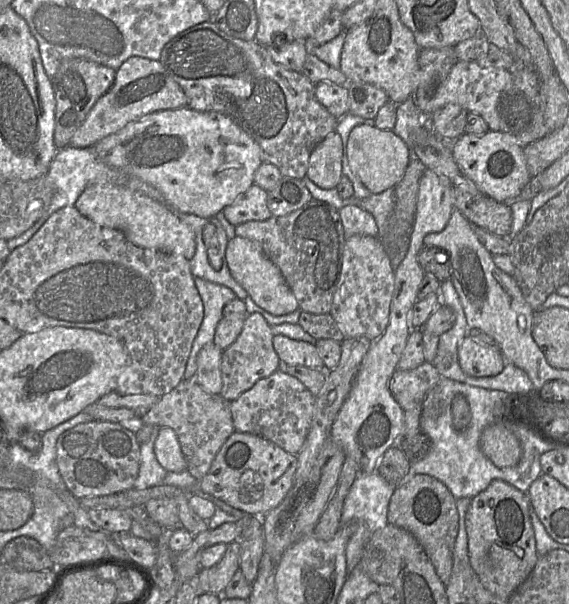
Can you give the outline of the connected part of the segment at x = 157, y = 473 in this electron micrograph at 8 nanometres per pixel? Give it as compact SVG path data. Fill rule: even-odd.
M154 425L154 431L149 440L140 444L141 461L139 473L134 482L134 489L144 490L163 484L168 471L160 465L154 452L154 444L159 431L160 427Z

